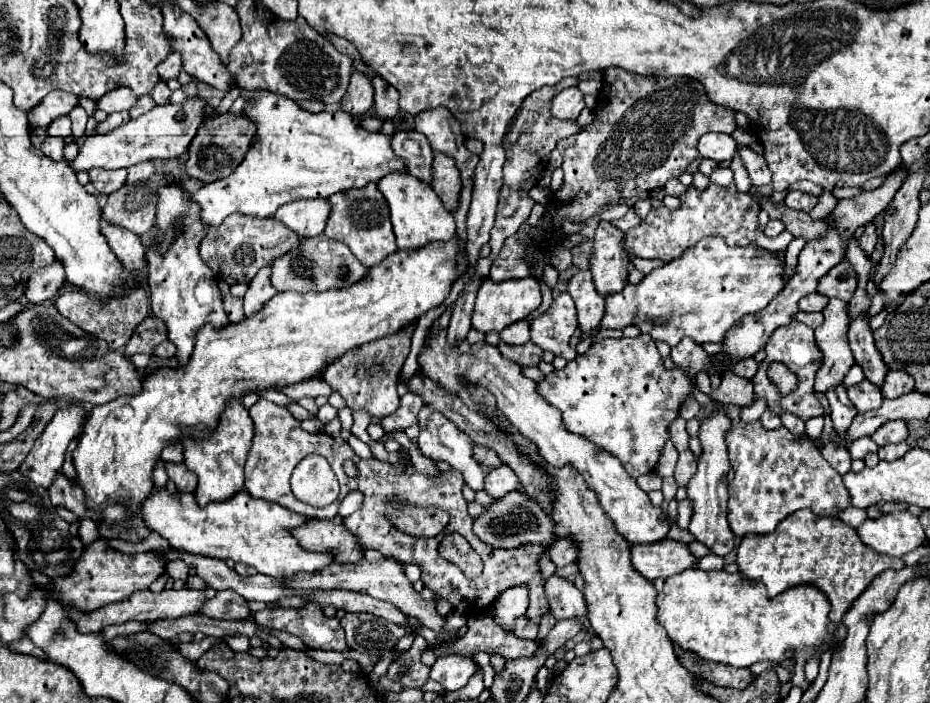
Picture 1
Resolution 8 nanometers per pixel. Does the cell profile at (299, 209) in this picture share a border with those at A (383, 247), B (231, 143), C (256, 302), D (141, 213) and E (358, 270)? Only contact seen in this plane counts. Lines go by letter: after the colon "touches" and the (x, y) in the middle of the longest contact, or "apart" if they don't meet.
A: touches (329, 215)
B: apart
C: apart
D: apart
E: touches (313, 236)

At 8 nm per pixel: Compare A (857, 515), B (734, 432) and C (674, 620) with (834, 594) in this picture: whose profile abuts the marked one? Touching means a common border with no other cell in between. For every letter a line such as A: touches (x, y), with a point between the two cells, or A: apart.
A: touches (845, 522)
B: touches (786, 517)
C: touches (790, 589)

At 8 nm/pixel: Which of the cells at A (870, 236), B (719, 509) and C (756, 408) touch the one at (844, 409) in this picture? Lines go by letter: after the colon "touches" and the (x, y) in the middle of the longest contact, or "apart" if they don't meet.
A: apart
B: apart
C: apart

